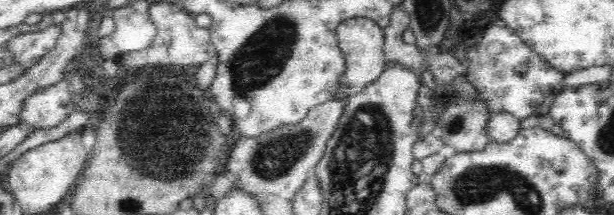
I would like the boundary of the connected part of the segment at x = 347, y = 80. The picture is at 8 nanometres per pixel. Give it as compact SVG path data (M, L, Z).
M353 18L337 27L336 41L347 63L347 70L345 70L341 85L350 87L352 93L361 93L369 84L375 82L386 68L383 29L373 19Z

